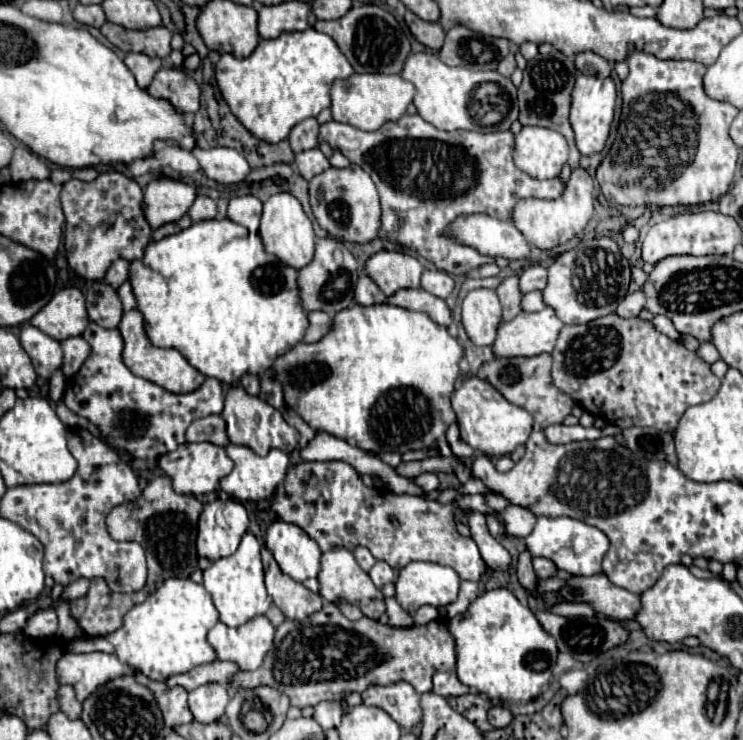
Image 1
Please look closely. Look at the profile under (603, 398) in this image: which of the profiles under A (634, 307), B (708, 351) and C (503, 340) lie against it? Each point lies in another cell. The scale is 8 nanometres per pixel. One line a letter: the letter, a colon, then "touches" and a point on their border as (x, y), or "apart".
A: touches (624, 317)
B: touches (702, 358)
C: touches (558, 335)

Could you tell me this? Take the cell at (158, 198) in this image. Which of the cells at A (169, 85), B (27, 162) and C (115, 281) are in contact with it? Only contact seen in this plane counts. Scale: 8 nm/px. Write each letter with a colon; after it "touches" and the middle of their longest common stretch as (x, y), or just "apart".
A: apart
B: apart
C: apart

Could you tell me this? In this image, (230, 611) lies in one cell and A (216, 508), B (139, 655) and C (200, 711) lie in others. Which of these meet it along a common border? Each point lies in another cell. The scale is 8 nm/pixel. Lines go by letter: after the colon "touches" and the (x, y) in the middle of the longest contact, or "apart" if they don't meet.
A: touches (234, 551)
B: touches (212, 601)
C: apart

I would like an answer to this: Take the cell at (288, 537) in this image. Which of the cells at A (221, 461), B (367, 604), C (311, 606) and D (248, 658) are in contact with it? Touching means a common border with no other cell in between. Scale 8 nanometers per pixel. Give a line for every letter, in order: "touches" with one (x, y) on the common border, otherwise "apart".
A: apart
B: touches (320, 564)
C: touches (279, 566)
D: apart

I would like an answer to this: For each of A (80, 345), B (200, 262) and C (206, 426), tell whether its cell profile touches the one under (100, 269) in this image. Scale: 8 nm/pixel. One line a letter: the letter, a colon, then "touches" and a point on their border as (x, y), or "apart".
A: apart
B: touches (143, 253)
C: apart

